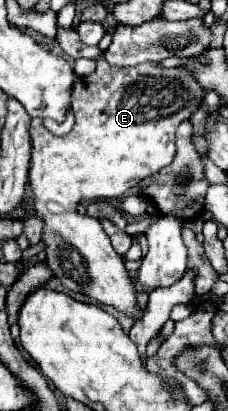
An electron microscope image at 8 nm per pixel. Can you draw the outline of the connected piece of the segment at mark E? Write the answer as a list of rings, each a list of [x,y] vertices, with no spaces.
[[[104,33],[104,37],[102,37],[100,43],[98,43],[102,55],[94,59],[94,61],[96,61],[96,71],[90,73],[90,75],[86,75],[86,77],[78,77],[76,83],[74,83],[74,91],[72,91],[72,99],[74,99],[74,101],[72,101],[72,109],[74,109],[76,123],[74,123],[74,129],[72,129],[72,131],[70,131],[68,135],[56,137],[56,135],[52,135],[50,131],[46,131],[46,129],[42,127],[42,119],[32,119],[32,127],[30,127],[30,135],[32,135],[30,189],[32,189],[32,207],[34,207],[34,215],[40,217],[40,219],[44,219],[44,223],[46,223],[46,225],[44,225],[44,235],[42,235],[42,239],[44,239],[44,243],[46,243],[48,265],[50,265],[50,269],[54,271],[54,275],[60,279],[60,283],[62,283],[66,289],[70,289],[70,291],[74,291],[74,293],[84,293],[84,295],[88,295],[90,299],[94,299],[94,301],[98,301],[98,303],[102,303],[102,305],[112,305],[112,307],[118,309],[122,315],[128,315],[128,317],[132,317],[132,319],[134,319],[134,317],[140,319],[140,317],[144,315],[144,309],[142,309],[142,307],[138,305],[138,301],[136,301],[136,293],[138,293],[138,291],[136,291],[136,285],[134,285],[132,277],[128,275],[128,271],[126,271],[126,267],[124,267],[124,259],[112,249],[112,243],[110,243],[108,235],[104,233],[102,223],[100,223],[100,221],[94,221],[94,219],[88,217],[88,215],[78,215],[76,205],[80,203],[80,199],[124,197],[126,191],[132,189],[132,187],[136,187],[140,181],[144,181],[144,177],[152,177],[152,175],[156,175],[162,167],[166,167],[166,165],[174,159],[174,155],[176,155],[176,145],[174,145],[176,125],[180,125],[180,121],[190,119],[190,115],[202,105],[206,91],[200,89],[200,85],[198,85],[198,81],[194,79],[194,73],[192,73],[190,69],[182,69],[182,67],[166,69],[166,67],[162,67],[160,63],[144,63],[144,65],[140,65],[140,67],[116,67],[116,65],[108,65],[108,61],[104,59],[104,51],[108,49],[110,41],[112,41],[112,35],[110,35],[110,33]]]

